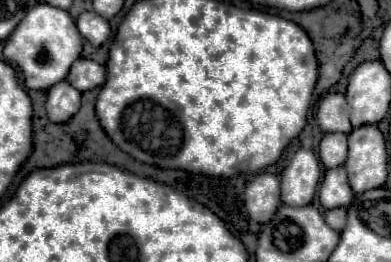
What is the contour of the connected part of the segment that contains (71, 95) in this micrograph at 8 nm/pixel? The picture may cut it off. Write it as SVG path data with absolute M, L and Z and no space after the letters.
M60 81L48 89L46 115L54 123L68 121L80 107L80 91L76 91L68 81Z

